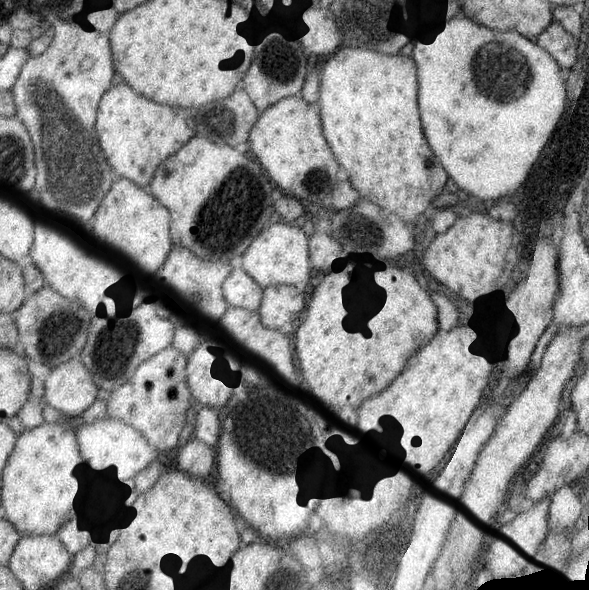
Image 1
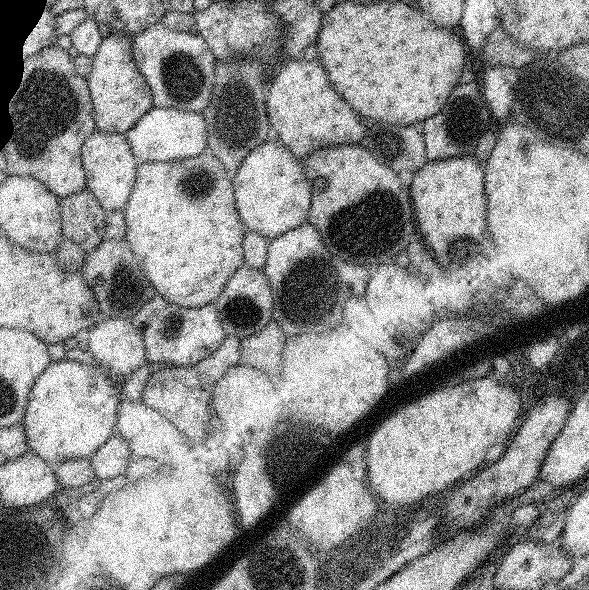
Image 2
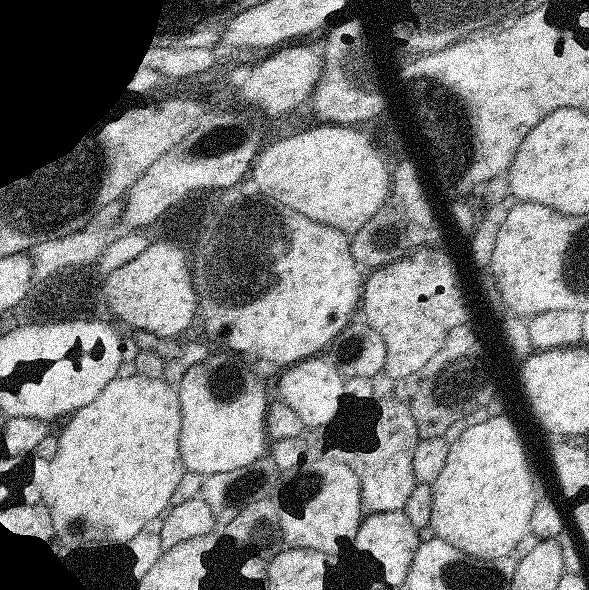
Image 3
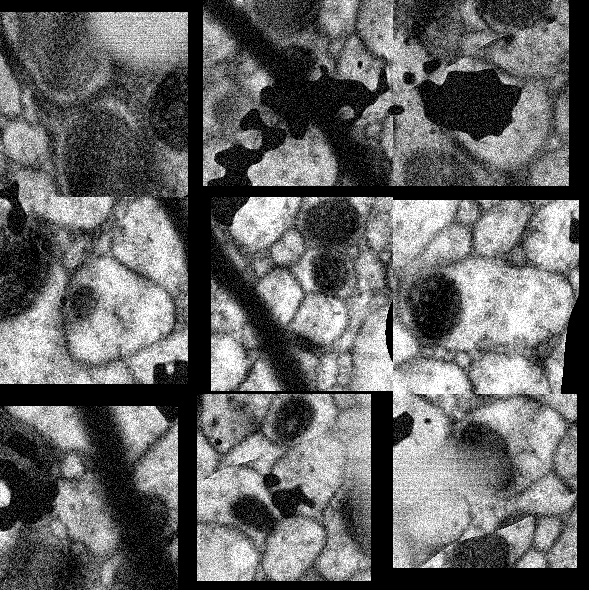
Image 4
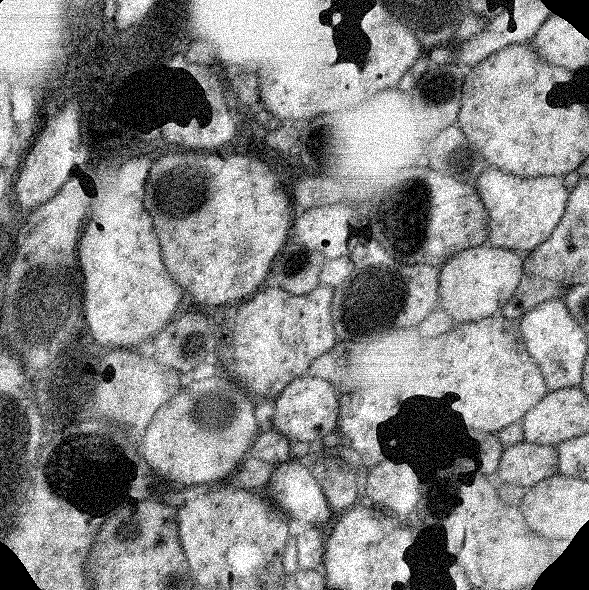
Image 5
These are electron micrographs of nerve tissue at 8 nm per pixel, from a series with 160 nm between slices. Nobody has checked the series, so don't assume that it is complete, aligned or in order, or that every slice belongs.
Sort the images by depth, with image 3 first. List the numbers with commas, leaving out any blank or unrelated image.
3, 4, 5, 2, 1

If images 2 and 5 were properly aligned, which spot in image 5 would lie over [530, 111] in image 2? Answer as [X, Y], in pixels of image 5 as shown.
[418, 21]

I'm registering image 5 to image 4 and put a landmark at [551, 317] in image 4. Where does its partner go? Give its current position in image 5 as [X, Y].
[515, 563]

